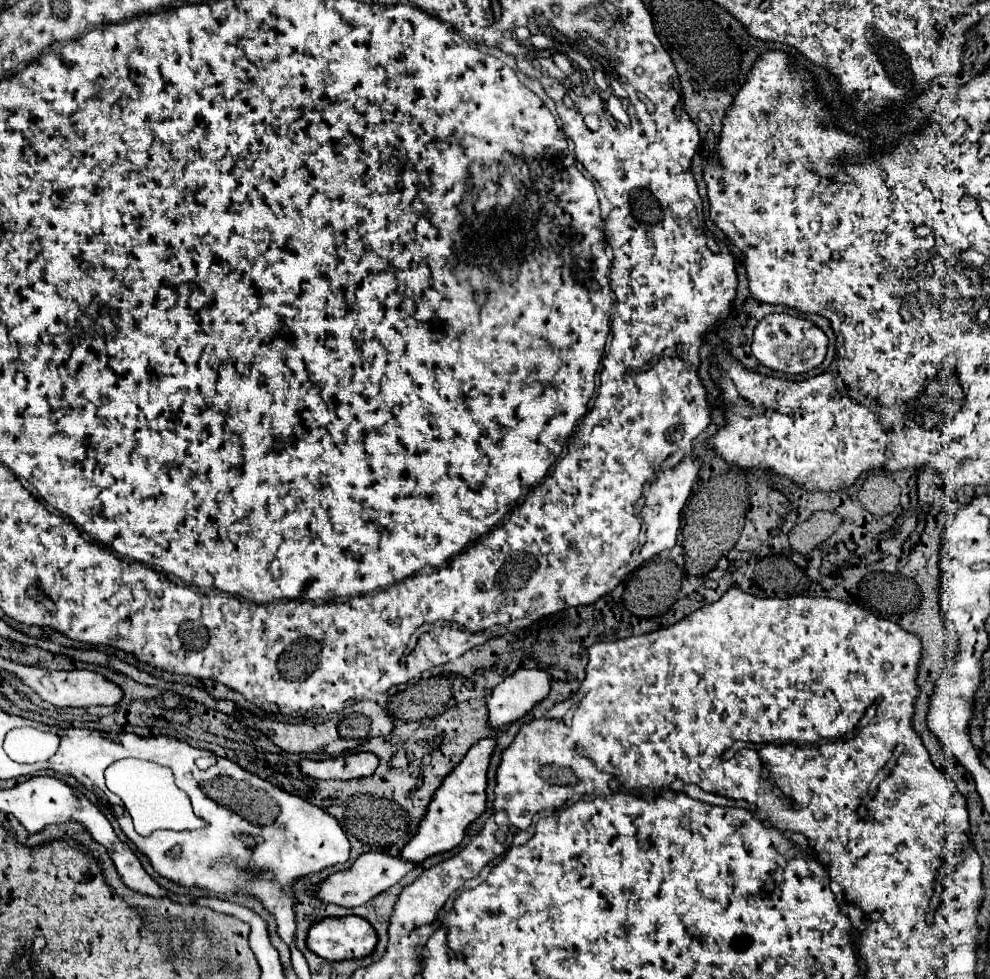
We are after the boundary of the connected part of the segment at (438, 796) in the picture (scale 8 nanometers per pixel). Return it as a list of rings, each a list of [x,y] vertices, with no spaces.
[[[484,738],[484,740],[476,742],[470,748],[470,752],[464,756],[464,760],[454,768],[454,772],[450,772],[446,776],[446,780],[442,782],[438,792],[434,792],[434,800],[428,804],[422,824],[418,824],[418,832],[414,832],[414,836],[410,838],[406,848],[402,848],[400,856],[404,860],[420,864],[428,856],[438,854],[438,852],[448,852],[462,842],[468,824],[472,820],[476,820],[486,808],[486,792],[484,792],[486,790],[486,772],[488,772],[488,762],[490,762],[494,746],[496,746],[496,742],[492,738]]]

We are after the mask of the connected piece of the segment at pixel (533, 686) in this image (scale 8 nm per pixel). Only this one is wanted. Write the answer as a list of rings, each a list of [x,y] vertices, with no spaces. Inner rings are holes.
[[[520,668],[506,676],[486,700],[490,728],[500,730],[534,708],[550,692],[550,676],[544,670]]]

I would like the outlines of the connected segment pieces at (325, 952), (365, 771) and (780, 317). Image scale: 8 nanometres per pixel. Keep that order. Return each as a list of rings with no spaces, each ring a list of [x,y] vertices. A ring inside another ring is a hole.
[[[360,916],[324,918],[312,926],[306,940],[308,948],[324,960],[354,960],[374,952],[378,936]]]
[[[358,752],[348,756],[338,756],[330,760],[300,760],[300,770],[316,780],[350,780],[374,774],[378,768],[378,758],[372,752]]]
[[[770,314],[762,318],[754,330],[752,354],[770,370],[802,374],[818,364],[822,364],[827,353],[828,338],[816,324],[810,320],[790,316],[790,314]]]

